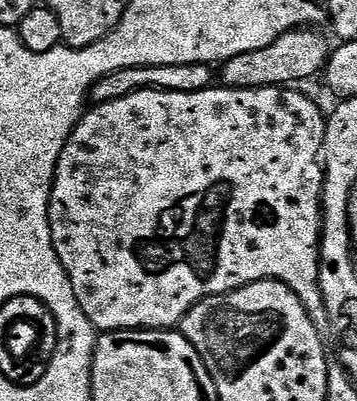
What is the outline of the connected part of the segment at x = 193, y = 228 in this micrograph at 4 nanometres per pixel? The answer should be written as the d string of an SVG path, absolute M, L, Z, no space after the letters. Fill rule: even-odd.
M218 85L216 88L200 90L199 92L163 92L162 90L140 90L131 96L123 96L123 100L111 100L94 105L86 109L81 115L81 121L71 132L63 152L59 156L59 164L55 168L55 180L53 191L49 197L49 223L51 224L51 240L55 244L55 252L71 280L71 288L75 288L75 300L79 300L79 308L96 326L98 331L106 330L168 330L180 327L181 321L187 316L187 312L195 304L211 296L226 294L232 290L243 288L252 282L264 282L276 280L288 286L295 296L303 304L303 308L311 316L315 328L325 332L329 330L329 317L323 300L323 292L319 284L319 264L321 263L321 197L323 196L323 180L325 179L325 168L323 165L323 151L325 148L325 123L327 121L326 111L321 111L311 99L305 94L300 94L300 89L285 88L280 86L264 86L263 88L251 88L250 90L230 90L228 86Z

